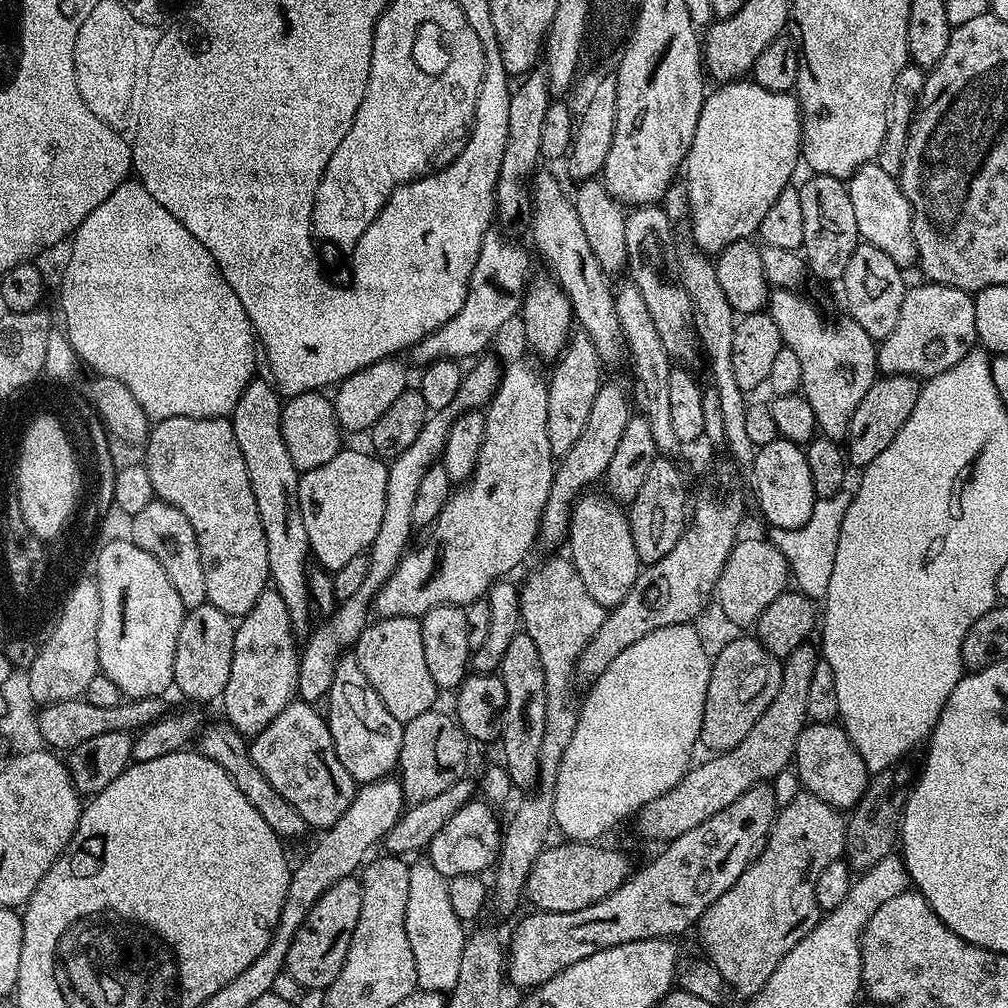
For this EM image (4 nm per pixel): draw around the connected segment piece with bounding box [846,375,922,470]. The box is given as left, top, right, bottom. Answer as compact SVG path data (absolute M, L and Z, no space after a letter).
M881 375L866 390L862 402L858 402L858 410L854 410L854 418L850 418L850 430L846 437L846 460L849 465L863 470L890 442L894 442L894 434L906 426L906 418L914 410L914 402L918 402L922 384L915 376Z

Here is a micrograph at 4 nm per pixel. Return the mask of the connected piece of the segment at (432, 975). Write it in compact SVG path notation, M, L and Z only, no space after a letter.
M415 860L409 865L410 897L407 899L406 932L414 953L416 985L421 991L442 994L450 992L457 984L462 950L467 940L466 928L451 909L449 879L435 870L430 860Z

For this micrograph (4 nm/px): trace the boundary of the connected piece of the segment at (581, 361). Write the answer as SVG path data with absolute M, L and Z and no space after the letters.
M583 330L573 331L568 337L568 347L560 353L555 361L552 376L548 380L548 413L546 414L546 430L550 433L550 446L553 457L562 458L578 442L582 429L586 426L586 418L594 407L594 398L602 383L600 368L602 361L598 350L594 350L594 342Z

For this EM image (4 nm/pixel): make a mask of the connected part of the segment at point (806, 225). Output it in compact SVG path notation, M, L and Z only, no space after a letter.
M819 174L809 175L805 184L799 185L800 197L802 198L802 256L806 261L809 273L816 275L820 280L843 281L846 265L850 263L850 257L854 250L861 244L858 221L854 219L854 206L850 202L847 183L838 176L822 176Z

